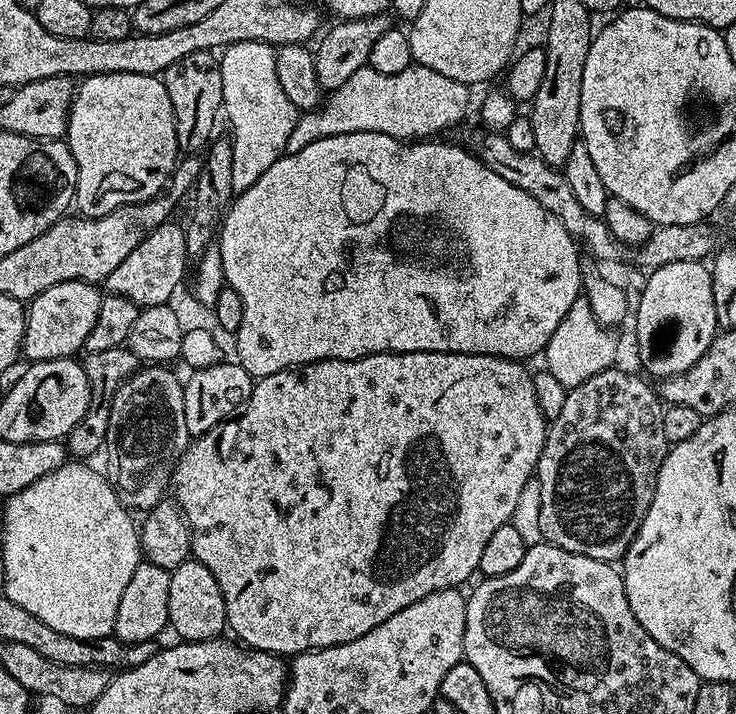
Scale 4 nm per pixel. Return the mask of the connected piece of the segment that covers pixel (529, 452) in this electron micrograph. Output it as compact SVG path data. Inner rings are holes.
M379 352L373 356L363 356L357 360L316 360L312 364L305 364L295 370L261 376L253 383L250 398L244 403L244 407L239 413L229 419L214 426L208 432L195 437L189 443L187 450L175 461L174 471L170 476L170 488L174 493L174 499L184 511L184 516L188 519L188 529L192 532L192 556L210 574L214 574L214 582L218 582L218 590L222 590L222 602L226 602L227 627L232 628L231 635L235 637L241 645L254 648L257 652L273 652L281 658L291 658L299 652L310 652L313 648L329 648L338 646L346 642L354 642L354 638L362 638L362 634L370 634L374 626L386 622L390 614L398 614L398 610L406 610L418 598L426 598L426 594L434 594L434 590L446 590L447 588L460 588L473 575L477 575L480 563L482 562L482 549L486 542L496 531L498 526L509 523L514 514L518 498L522 495L526 482L534 476L536 463L542 454L544 439L548 436L549 421L544 419L543 412L539 408L539 400L535 394L535 384L532 381L533 373L524 369L525 365L519 360L507 360L501 356L483 356L482 354L458 354L457 352ZM446 454L448 460L452 460L452 468L456 468L456 476L460 476L460 520L456 520L456 528L452 528L452 536L448 536L448 544L444 544L444 552L428 552L428 544L432 544L436 538L432 538L432 502L436 502L436 486L438 482L446 480L446 474L450 474L450 466L446 464Z

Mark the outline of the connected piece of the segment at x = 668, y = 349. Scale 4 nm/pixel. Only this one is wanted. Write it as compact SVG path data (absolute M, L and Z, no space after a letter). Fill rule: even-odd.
M670 262L670 266L651 269L647 273L644 292L634 312L634 318L636 352L640 355L641 366L649 372L649 377L667 378L690 370L690 366L694 366L694 362L698 362L698 358L706 354L706 350L718 334L711 267L704 262Z

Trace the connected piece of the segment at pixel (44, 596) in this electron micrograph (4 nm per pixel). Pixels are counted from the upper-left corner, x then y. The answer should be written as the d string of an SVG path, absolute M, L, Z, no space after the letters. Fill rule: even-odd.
M66 462L58 470L46 474L46 478L38 478L26 490L18 494L7 497L4 508L4 588L3 595L8 597L10 602L22 606L22 610L34 614L46 626L51 626L53 630L58 630L58 634L70 634L70 638L79 640L105 640L114 633L114 618L118 614L118 602L122 602L122 594L126 591L126 585L130 583L130 578L134 578L134 570L142 563L142 553L140 551L140 534L137 521L132 521L133 513L125 508L108 481L107 475L103 471L95 472L88 462Z

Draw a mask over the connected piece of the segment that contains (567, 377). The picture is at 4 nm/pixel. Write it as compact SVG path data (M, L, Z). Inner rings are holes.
M582 294L567 311L566 317L558 324L558 329L554 330L550 342L547 343L544 351L545 369L567 390L577 388L594 374L602 373L615 365L618 342L610 332L613 331L594 318L587 295Z

